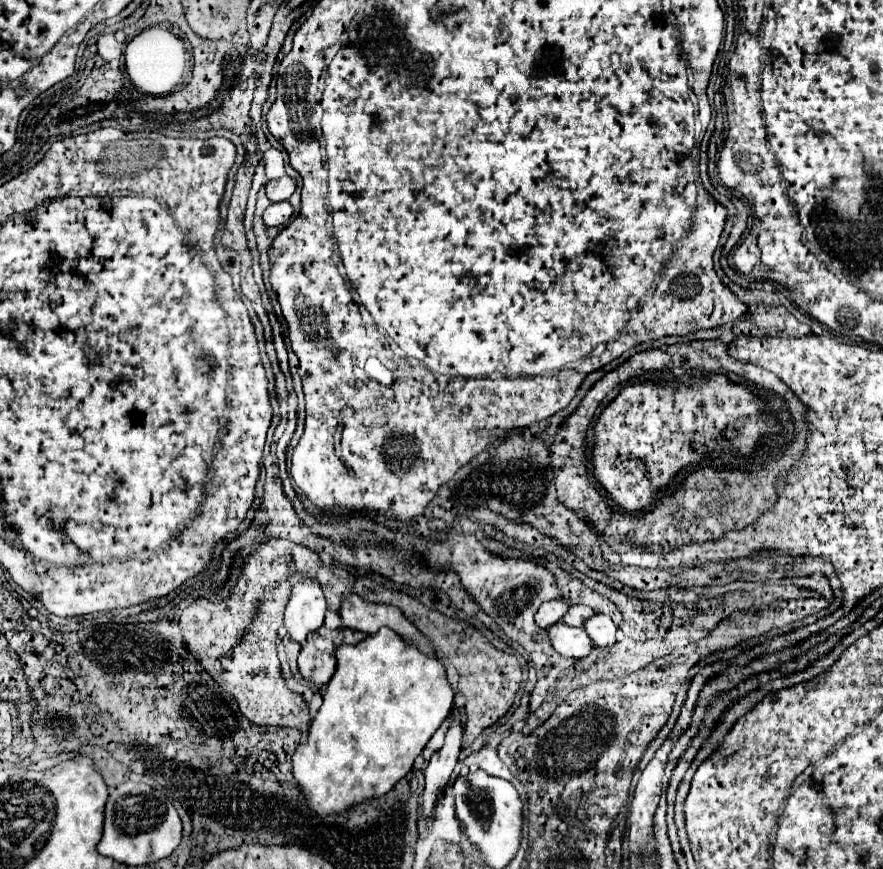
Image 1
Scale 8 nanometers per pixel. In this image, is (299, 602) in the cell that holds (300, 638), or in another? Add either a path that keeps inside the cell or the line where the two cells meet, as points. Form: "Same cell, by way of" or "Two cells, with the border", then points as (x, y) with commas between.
Same cell, by way of (298, 620)

